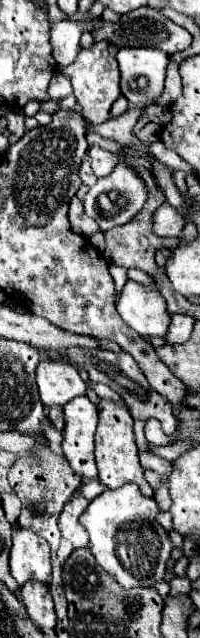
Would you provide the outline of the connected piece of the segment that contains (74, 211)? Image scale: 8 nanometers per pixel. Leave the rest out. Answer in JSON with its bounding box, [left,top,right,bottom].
[68,197,98,237]

